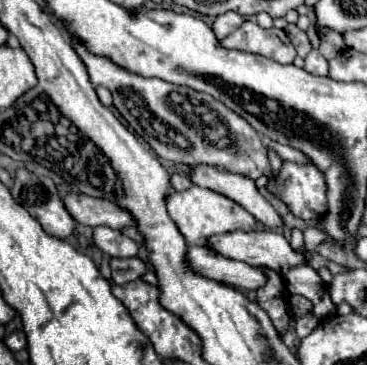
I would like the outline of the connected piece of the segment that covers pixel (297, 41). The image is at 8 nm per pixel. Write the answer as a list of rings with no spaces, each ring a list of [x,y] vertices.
[[[289,24],[289,26],[285,28],[285,32],[287,32],[287,36],[289,36],[291,44],[295,46],[297,54],[299,54],[301,58],[305,58],[305,56],[307,56],[307,52],[310,52],[311,48],[311,43],[308,35],[305,34],[303,30],[299,30],[295,24]]]

